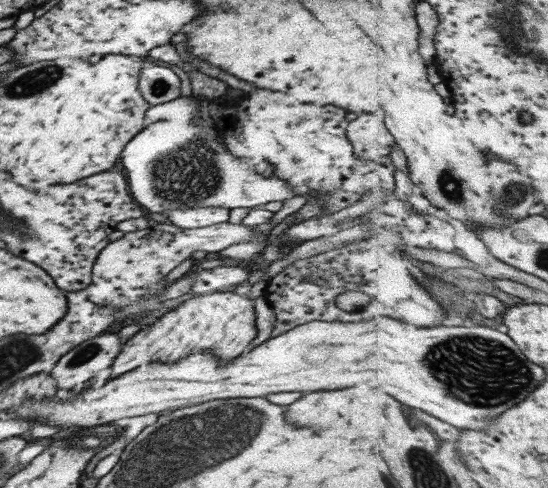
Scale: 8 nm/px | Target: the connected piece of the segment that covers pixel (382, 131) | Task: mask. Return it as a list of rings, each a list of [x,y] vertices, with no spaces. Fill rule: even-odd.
[[[362,113],[347,125],[348,138],[360,158],[391,157],[396,146],[395,137],[387,126],[385,115]]]

